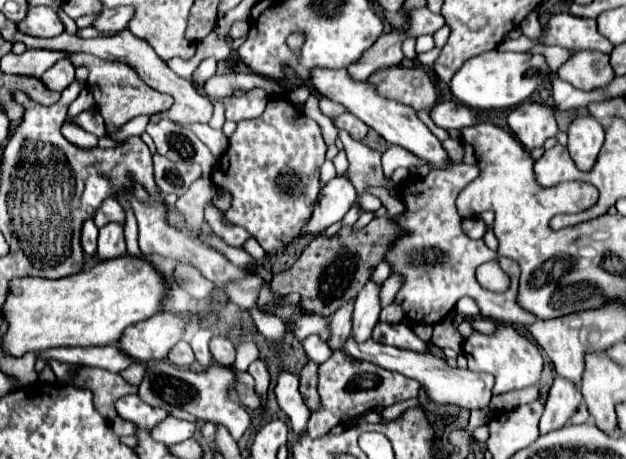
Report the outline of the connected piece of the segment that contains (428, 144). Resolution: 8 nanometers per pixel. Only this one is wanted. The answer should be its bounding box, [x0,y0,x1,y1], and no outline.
[310,67,446,169]

